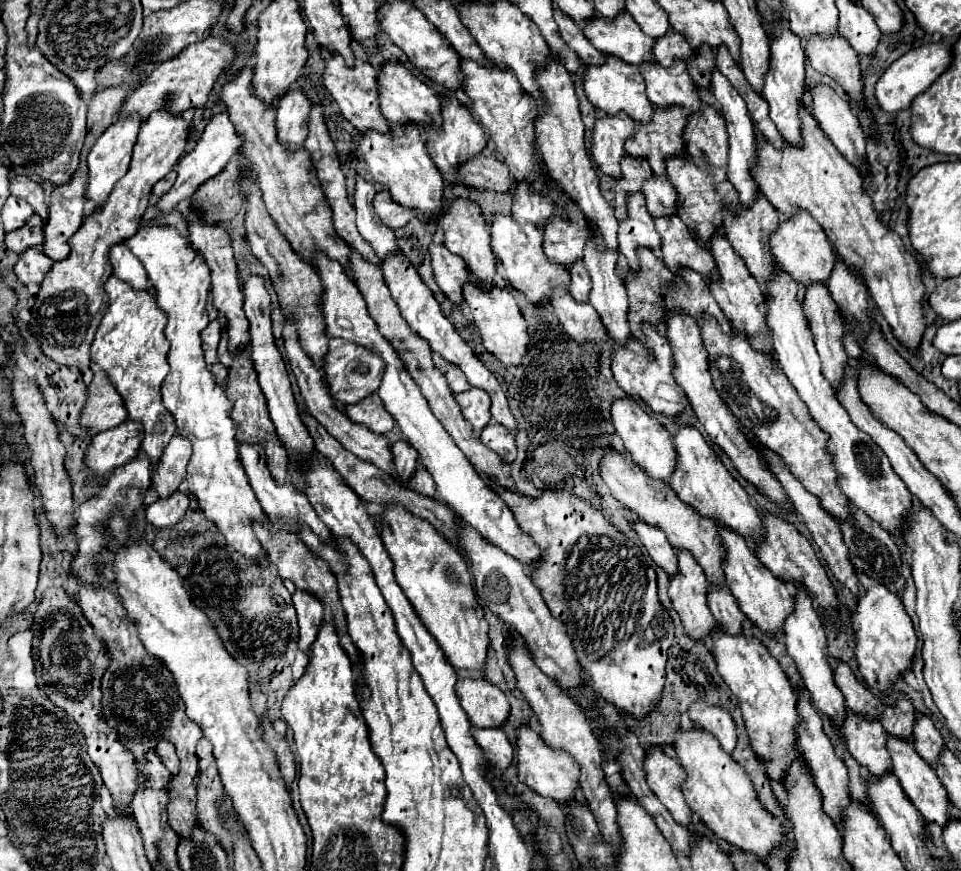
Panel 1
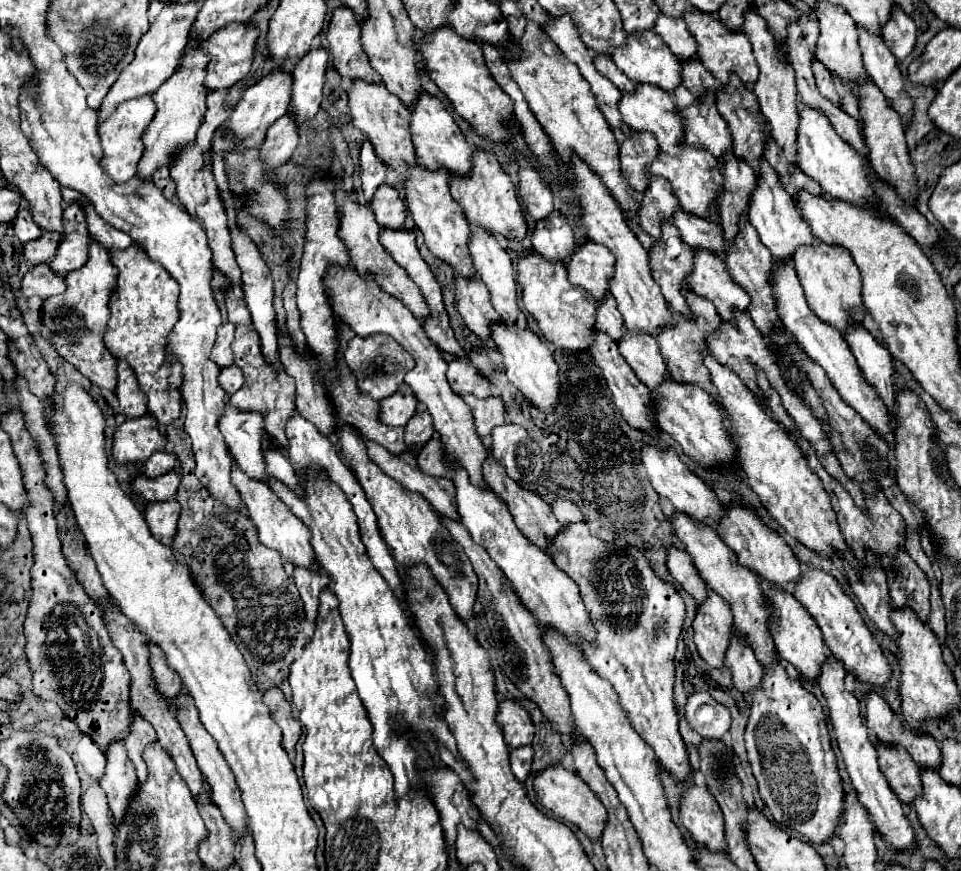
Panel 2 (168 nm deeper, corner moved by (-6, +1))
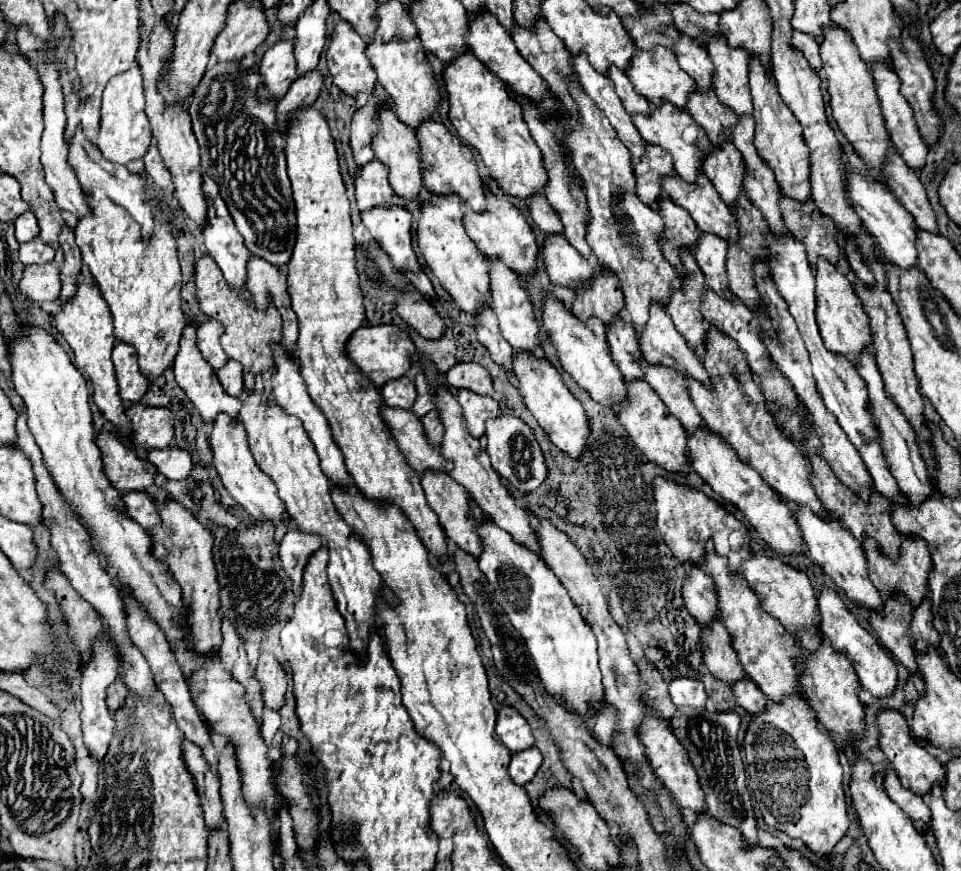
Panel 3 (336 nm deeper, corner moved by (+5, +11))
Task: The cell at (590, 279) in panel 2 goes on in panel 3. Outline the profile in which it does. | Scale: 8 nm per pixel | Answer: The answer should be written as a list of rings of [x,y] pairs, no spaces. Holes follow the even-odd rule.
[[[598,268],[598,274],[592,282],[592,290],[584,290],[584,294],[576,294],[574,300],[574,314],[582,322],[588,322],[592,316],[610,324],[620,310],[624,308],[624,298],[620,294],[620,282],[612,278],[612,274],[604,274]]]

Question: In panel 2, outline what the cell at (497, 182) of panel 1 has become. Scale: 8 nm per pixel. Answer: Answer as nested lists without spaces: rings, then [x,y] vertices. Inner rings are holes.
[[[519,168],[517,178],[517,198],[523,202],[529,216],[533,220],[549,216],[551,210],[555,210],[555,200],[541,176],[533,168]]]

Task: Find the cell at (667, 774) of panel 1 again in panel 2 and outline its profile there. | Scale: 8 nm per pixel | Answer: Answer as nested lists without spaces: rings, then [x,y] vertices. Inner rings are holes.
[[[693,784],[683,792],[679,800],[679,818],[697,844],[709,850],[723,850],[727,846],[723,836],[723,814],[705,786]]]

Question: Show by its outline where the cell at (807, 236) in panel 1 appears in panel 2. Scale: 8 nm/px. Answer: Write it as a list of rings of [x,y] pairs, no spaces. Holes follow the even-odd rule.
[[[825,242],[809,244],[809,246],[803,244],[795,250],[793,262],[795,262],[797,276],[801,280],[801,286],[805,290],[805,298],[811,310],[821,320],[829,320],[829,324],[835,324],[835,328],[839,328],[841,332],[847,328],[847,324],[863,320],[859,270],[843,246],[825,244]]]

